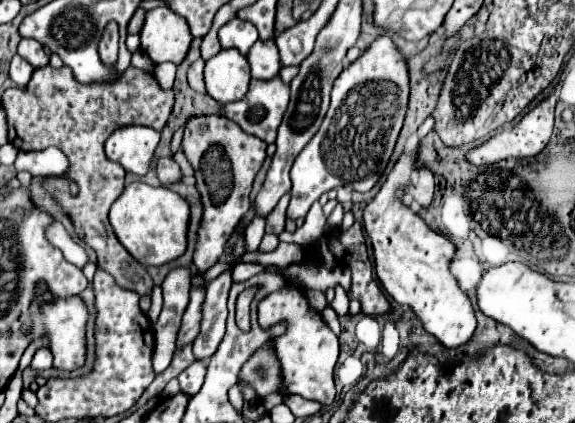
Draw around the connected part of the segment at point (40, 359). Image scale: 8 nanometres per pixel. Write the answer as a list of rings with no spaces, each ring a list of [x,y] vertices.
[[[41,348],[41,350],[35,352],[33,362],[31,362],[31,368],[33,368],[35,372],[43,372],[43,370],[49,370],[51,364],[53,364],[53,356],[49,354],[47,348]]]

